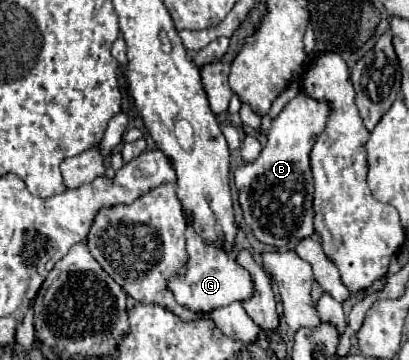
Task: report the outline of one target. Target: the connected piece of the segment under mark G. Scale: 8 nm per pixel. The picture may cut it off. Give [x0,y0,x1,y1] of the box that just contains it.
[167,218,253,312]

